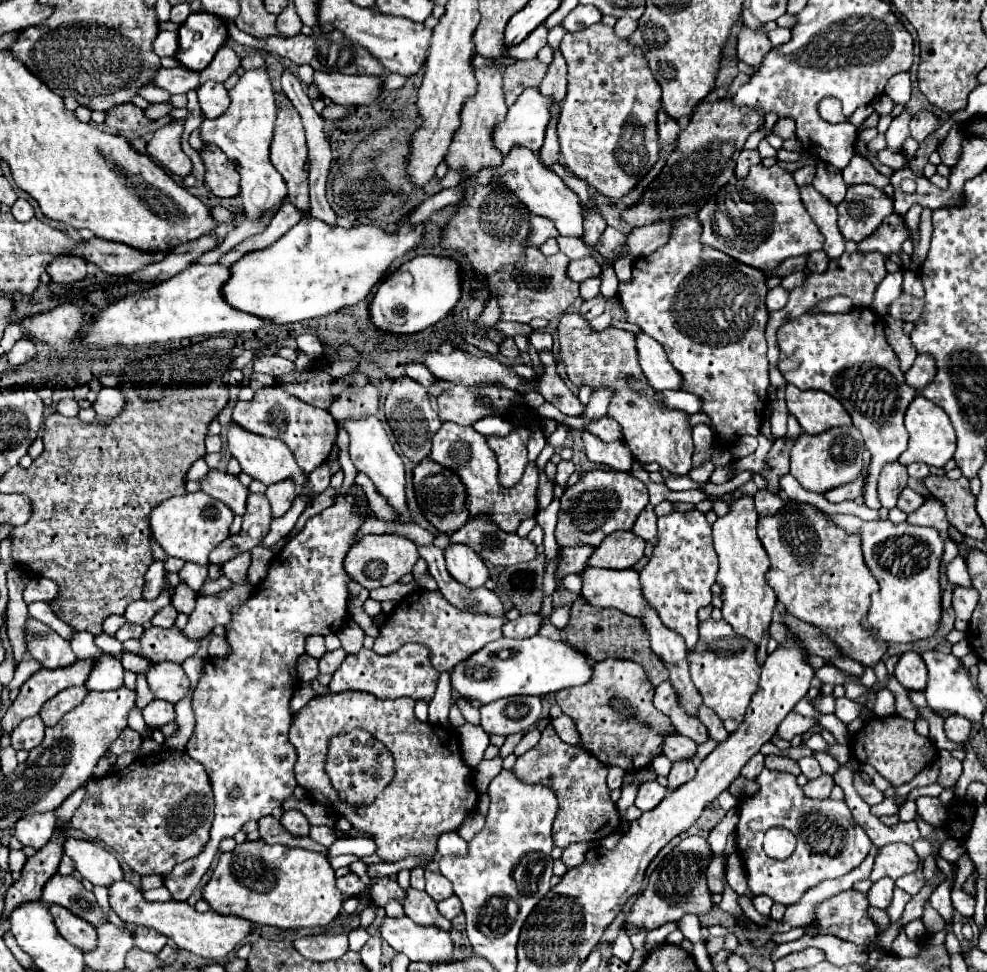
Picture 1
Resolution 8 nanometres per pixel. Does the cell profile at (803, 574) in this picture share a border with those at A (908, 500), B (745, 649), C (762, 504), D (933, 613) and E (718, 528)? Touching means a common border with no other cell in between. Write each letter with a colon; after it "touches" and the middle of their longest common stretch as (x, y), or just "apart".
A: apart
B: apart
C: touches (776, 512)
D: touches (869, 572)
E: touches (769, 562)

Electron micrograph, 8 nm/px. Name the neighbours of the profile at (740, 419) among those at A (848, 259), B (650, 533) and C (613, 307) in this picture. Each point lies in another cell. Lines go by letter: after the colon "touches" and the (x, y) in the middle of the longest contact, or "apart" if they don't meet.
A: touches (765, 339)
B: apart
C: touches (623, 307)

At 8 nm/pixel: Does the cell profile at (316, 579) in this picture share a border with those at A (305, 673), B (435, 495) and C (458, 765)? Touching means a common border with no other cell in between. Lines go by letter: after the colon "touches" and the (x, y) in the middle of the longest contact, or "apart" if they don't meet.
A: touches (295, 665)
B: apart
C: touches (295, 750)

